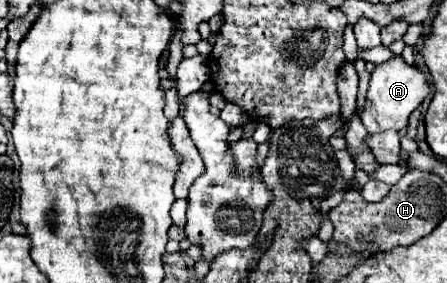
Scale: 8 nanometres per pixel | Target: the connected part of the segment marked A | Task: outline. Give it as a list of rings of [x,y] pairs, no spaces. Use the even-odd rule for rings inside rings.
[[[394,57],[374,69],[360,119],[370,135],[382,133],[388,129],[400,131],[408,125],[408,115],[416,107],[420,107],[420,103],[428,97],[428,93],[430,93],[430,85],[428,85],[426,77],[416,67],[406,65],[402,57]]]

